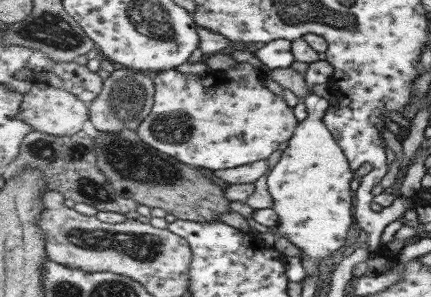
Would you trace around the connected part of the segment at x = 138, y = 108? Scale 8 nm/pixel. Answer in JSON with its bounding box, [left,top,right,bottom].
[90,67,155,133]

